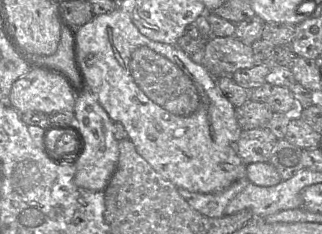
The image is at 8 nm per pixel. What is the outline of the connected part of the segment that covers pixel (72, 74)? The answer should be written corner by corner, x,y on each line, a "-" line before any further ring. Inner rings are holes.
61,23
61,35
57,51
50,56
36,56
48,65
65,74
72,82
77,92
82,91
82,83
73,61
72,37
66,26

